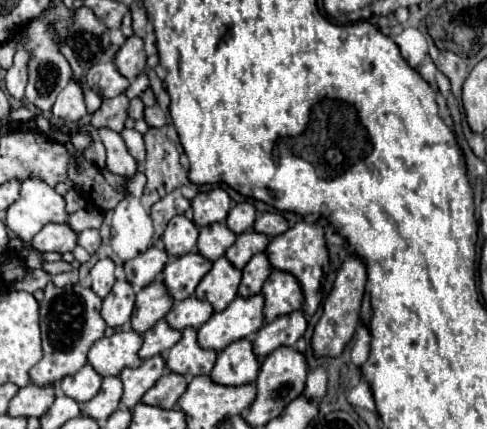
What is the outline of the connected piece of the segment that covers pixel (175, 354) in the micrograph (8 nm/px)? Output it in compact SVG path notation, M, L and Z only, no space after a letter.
M186 327L182 331L182 339L168 351L166 365L174 373L182 373L192 379L196 375L208 375L218 359L218 351L204 349L198 345L196 329Z

